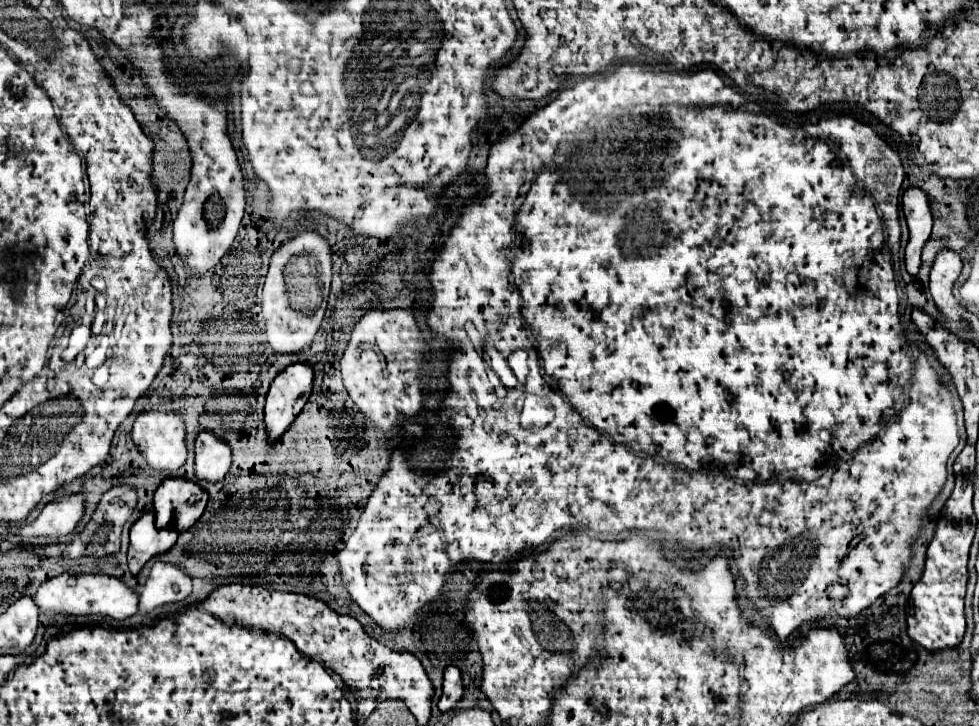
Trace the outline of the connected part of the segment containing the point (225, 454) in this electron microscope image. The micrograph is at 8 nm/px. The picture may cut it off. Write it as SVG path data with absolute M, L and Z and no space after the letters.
M200 433L196 439L196 479L218 483L230 469L230 447L212 433Z

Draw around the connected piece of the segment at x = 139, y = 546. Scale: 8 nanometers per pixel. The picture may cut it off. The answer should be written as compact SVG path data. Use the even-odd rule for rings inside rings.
M144 513L130 529L130 549L128 549L128 567L132 575L138 575L140 569L152 559L166 553L178 539L174 529L156 529L154 515Z

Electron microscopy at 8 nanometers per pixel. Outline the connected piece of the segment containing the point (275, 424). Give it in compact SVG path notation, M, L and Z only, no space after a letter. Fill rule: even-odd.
M294 363L286 367L270 385L264 409L264 423L268 443L276 443L296 415L306 405L312 391L312 367L306 363Z

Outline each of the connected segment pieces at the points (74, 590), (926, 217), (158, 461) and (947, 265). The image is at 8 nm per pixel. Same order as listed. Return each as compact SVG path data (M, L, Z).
M58 575L40 585L34 595L34 603L40 611L66 613L66 615L108 615L112 619L126 619L138 611L138 595L116 577L108 575Z
M910 187L902 197L902 211L910 229L910 241L906 247L906 269L908 273L918 273L920 255L932 231L932 213L928 197L918 187Z
M162 405L162 407L154 407L150 411L142 411L136 421L134 421L134 445L138 447L138 451L144 455L144 459L148 461L148 465L152 469L168 469L168 471L176 471L184 465L186 461L186 443L184 443L184 423L180 421L180 417L176 415L176 411L172 411L172 407Z
M944 249L936 255L932 271L930 271L932 299L938 307L938 311L942 313L942 317L948 321L960 321L960 307L952 295L952 287L960 275L960 271L962 271L962 261L950 249Z

